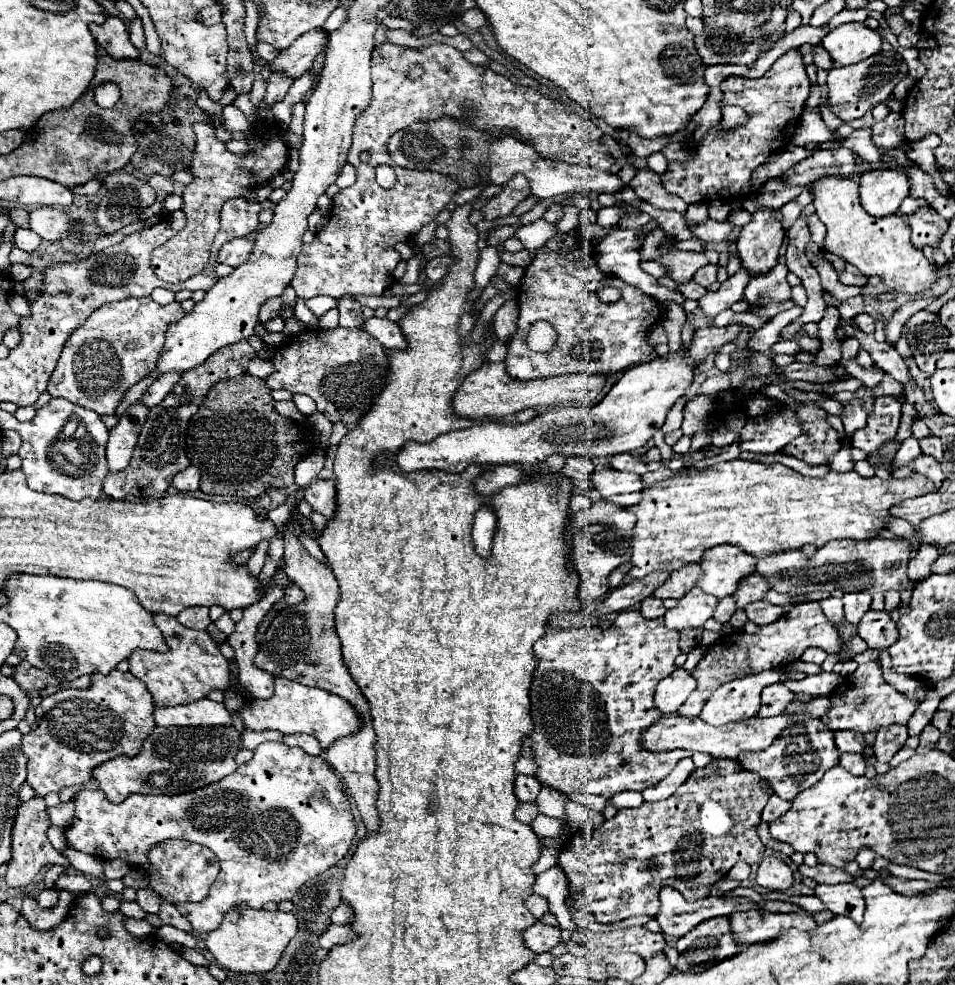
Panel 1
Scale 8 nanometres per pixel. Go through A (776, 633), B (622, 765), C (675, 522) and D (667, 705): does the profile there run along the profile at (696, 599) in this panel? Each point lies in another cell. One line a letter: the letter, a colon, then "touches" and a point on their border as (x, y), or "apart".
A: apart
B: touches (669, 628)
C: apart
D: apart

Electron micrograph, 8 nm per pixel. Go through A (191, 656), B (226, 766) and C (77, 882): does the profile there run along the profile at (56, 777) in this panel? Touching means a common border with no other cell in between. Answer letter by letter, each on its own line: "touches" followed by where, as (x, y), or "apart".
A: touches (145, 685)
B: touches (124, 755)
C: apart

